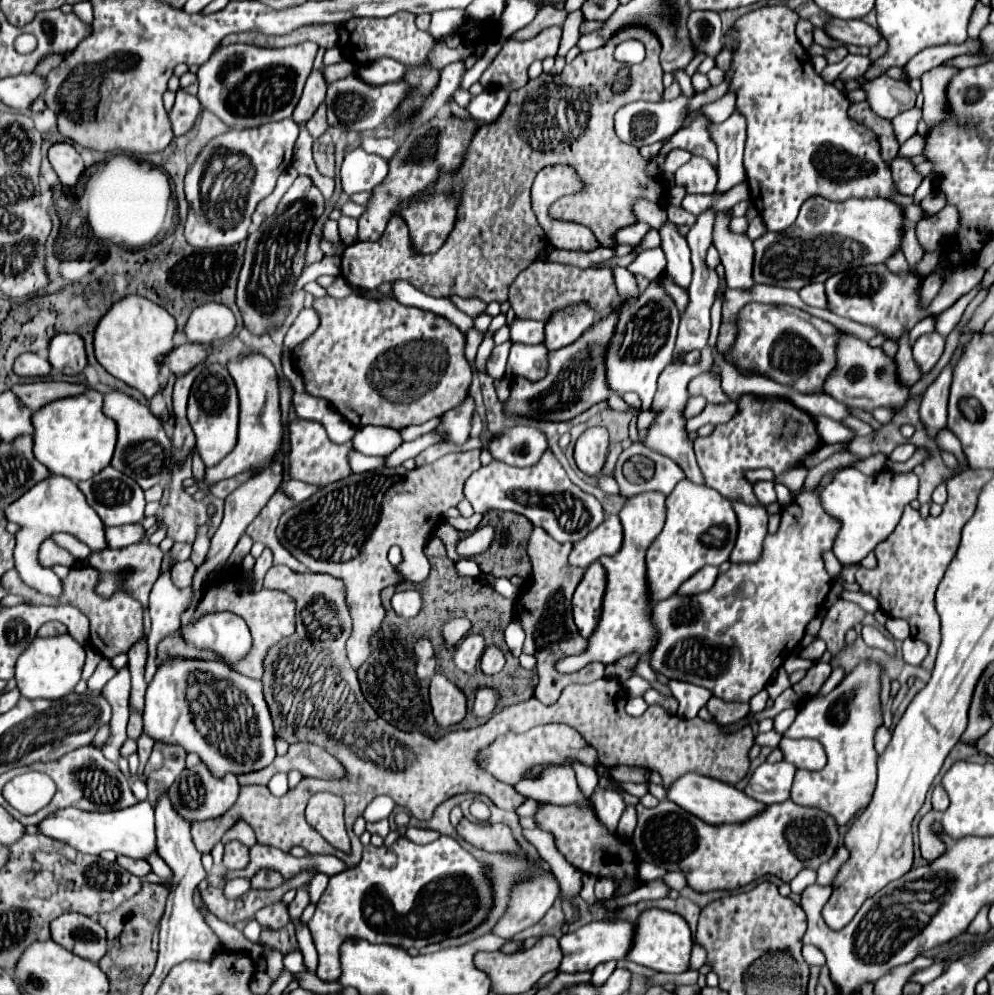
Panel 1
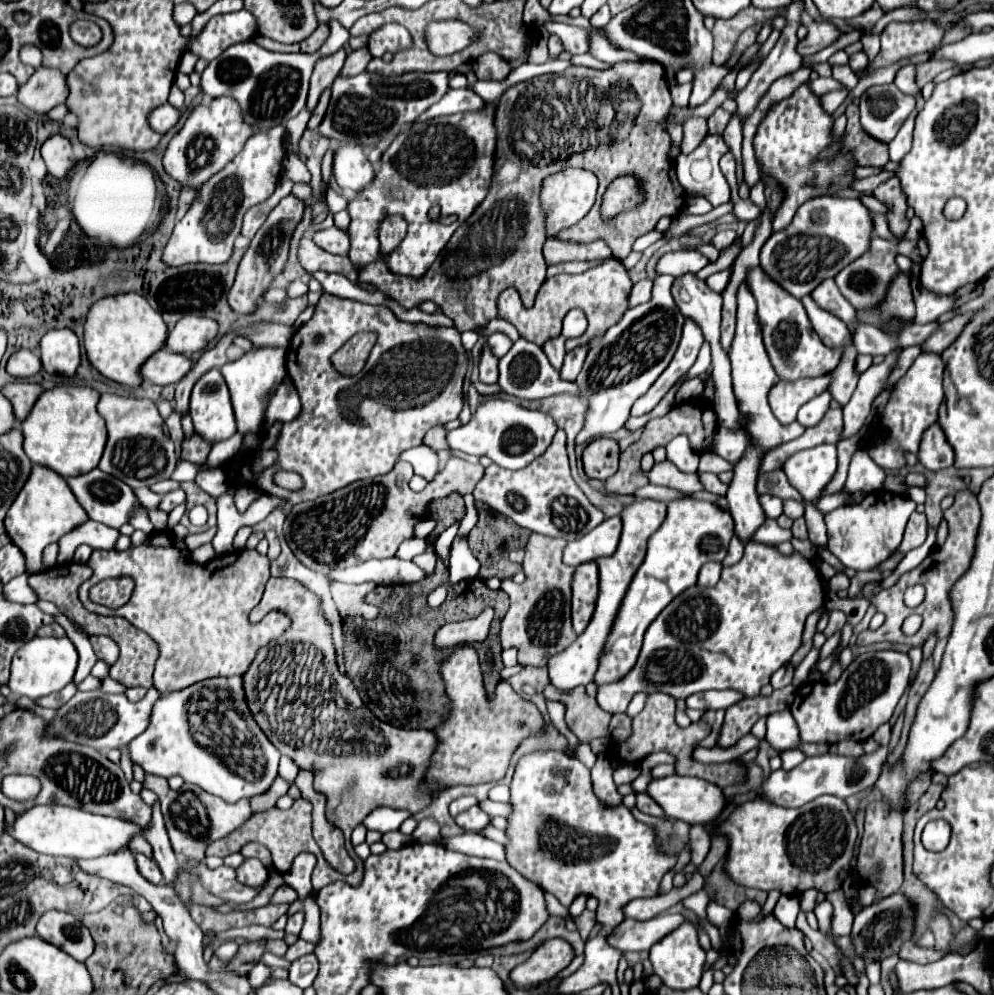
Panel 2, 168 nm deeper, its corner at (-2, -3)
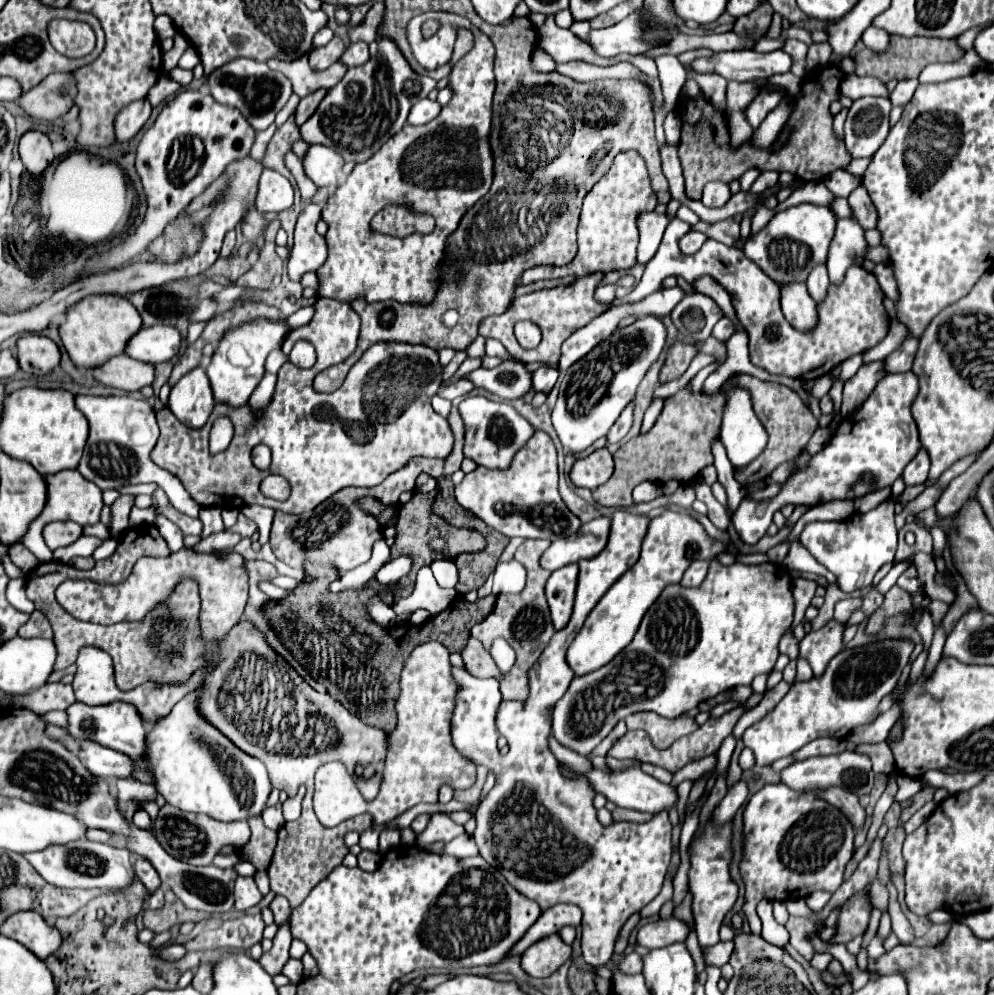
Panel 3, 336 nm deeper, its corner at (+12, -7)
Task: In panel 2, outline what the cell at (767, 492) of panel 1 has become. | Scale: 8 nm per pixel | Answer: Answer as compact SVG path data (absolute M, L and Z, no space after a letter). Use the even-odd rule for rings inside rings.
M762 494L760 496L760 506L766 514L766 518L778 518L782 514L782 500L776 498L776 496L770 496L770 494Z

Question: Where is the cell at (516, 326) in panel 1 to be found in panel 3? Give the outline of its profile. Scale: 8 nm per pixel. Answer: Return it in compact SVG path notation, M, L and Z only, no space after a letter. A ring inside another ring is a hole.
M540 366L534 376L532 376L532 384L534 384L534 390L544 390L544 392L550 392L554 382L558 378L558 370L556 368L550 368L550 366Z

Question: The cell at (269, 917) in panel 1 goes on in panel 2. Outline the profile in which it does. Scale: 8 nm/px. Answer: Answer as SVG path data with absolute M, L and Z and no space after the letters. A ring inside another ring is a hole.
M250 942L250 944L242 944L234 956L234 960L228 964L228 970L238 974L238 976L248 976L250 970L260 962L262 954L264 954L266 942Z

